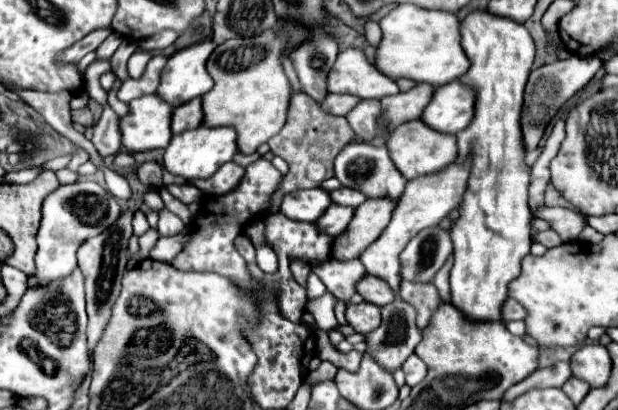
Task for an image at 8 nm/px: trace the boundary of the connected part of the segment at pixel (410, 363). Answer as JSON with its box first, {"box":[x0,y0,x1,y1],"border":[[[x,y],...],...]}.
{"box":[402,355,426,387],"border":[[[410,355],[408,359],[406,359],[406,363],[402,365],[402,369],[404,369],[404,373],[406,373],[406,383],[410,385],[410,387],[414,387],[414,385],[418,385],[424,377],[426,377],[426,363],[418,357],[418,355]]]}

